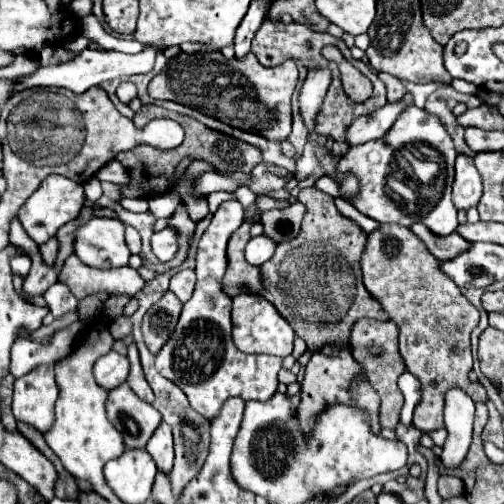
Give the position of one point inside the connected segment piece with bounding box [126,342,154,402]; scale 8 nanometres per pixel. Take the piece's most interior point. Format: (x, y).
(136, 381)

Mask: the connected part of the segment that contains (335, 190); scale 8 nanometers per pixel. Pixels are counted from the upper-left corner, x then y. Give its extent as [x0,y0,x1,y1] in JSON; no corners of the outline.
[316,176,344,198]

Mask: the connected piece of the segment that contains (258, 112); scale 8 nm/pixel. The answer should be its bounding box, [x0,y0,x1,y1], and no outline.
[148,52,298,140]

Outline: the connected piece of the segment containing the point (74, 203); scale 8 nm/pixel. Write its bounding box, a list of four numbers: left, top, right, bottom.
[18,174,84,246]

